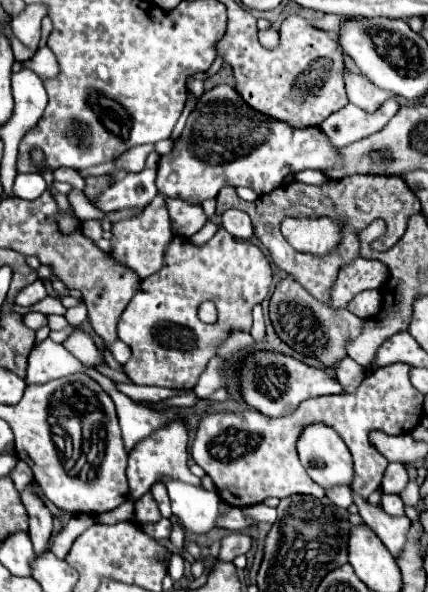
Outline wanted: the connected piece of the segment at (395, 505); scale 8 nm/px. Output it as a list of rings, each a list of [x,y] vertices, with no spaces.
[[[382,495],[382,507],[388,515],[404,515],[404,503],[400,495]]]

